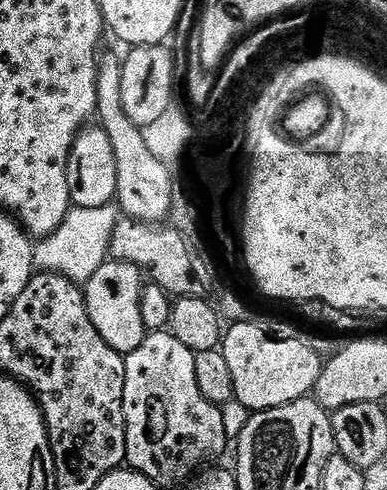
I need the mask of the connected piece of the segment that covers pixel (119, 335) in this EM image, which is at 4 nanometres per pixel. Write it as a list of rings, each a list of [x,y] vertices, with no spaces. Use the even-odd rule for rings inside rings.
[[[108,260],[85,283],[87,296],[87,311],[89,320],[93,320],[93,328],[101,332],[101,340],[109,344],[118,354],[129,355],[147,338],[149,331],[141,316],[143,287],[145,285],[144,271],[133,264]]]

